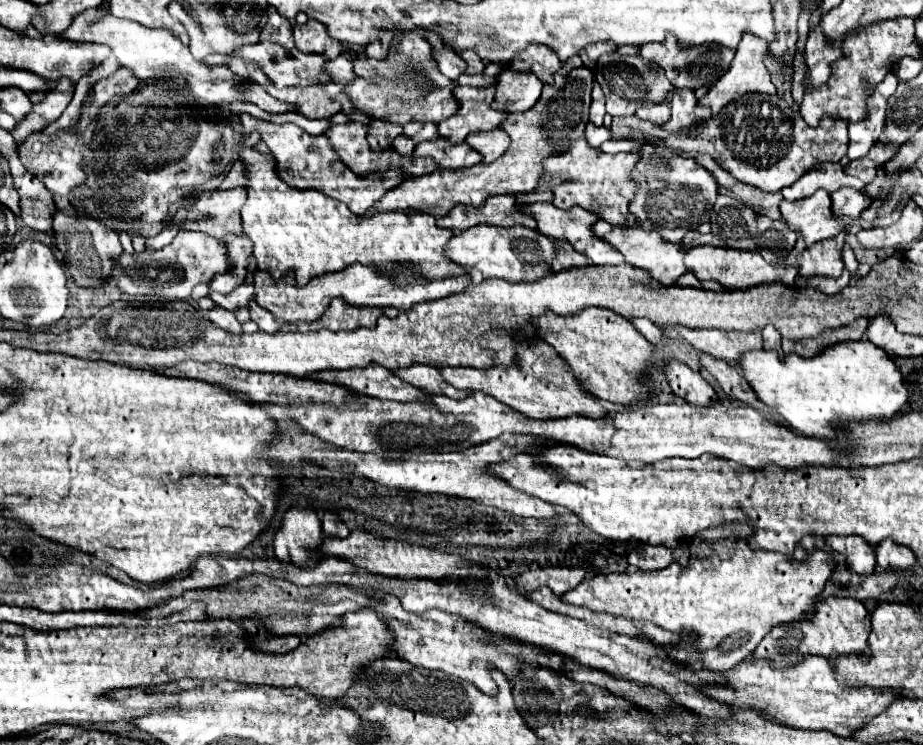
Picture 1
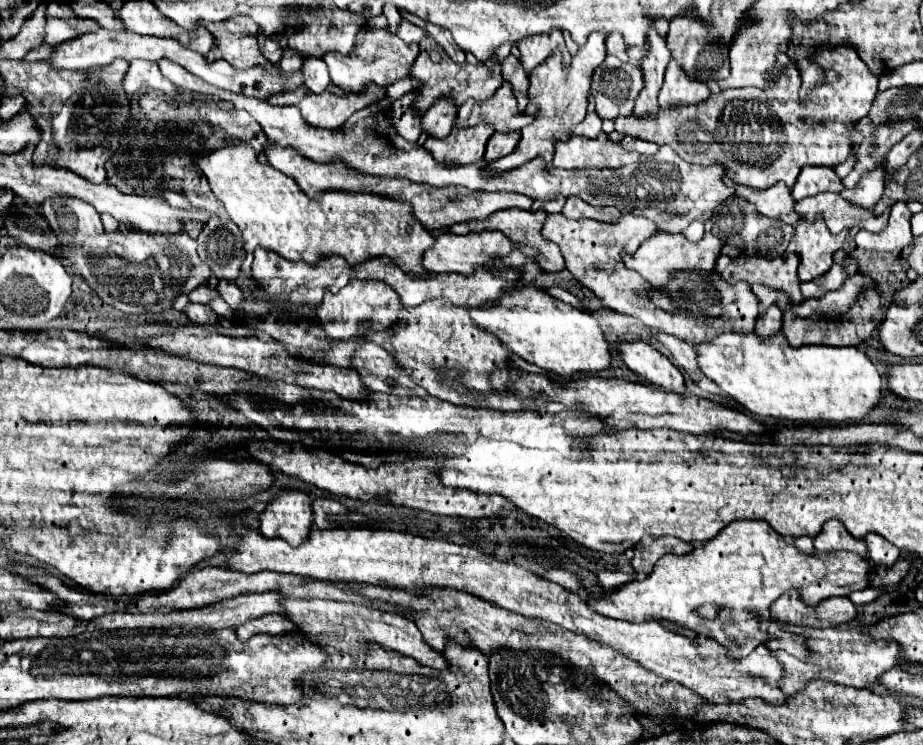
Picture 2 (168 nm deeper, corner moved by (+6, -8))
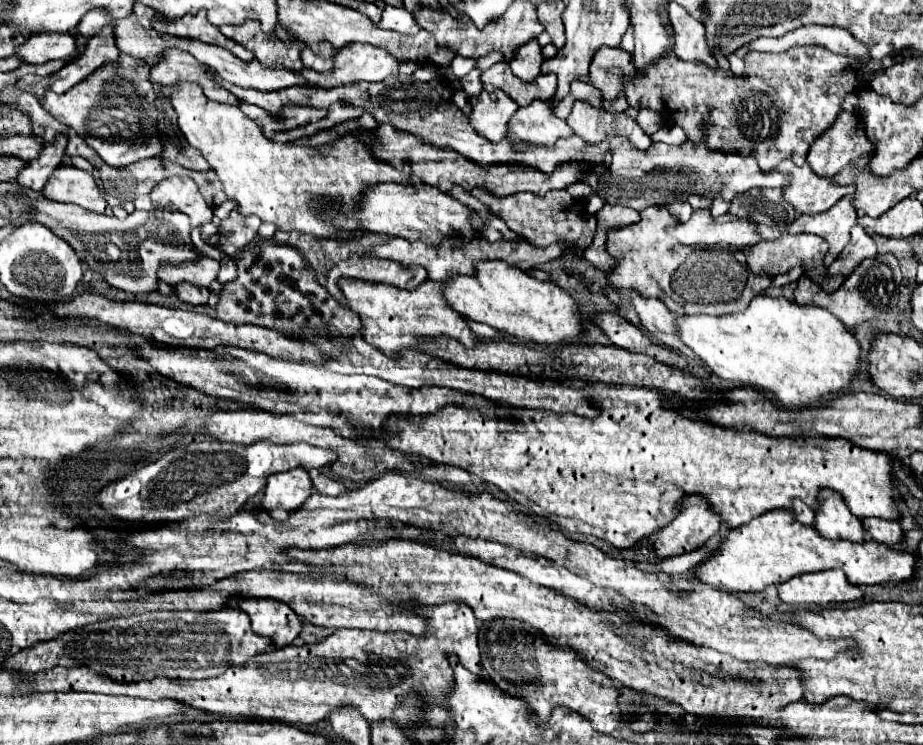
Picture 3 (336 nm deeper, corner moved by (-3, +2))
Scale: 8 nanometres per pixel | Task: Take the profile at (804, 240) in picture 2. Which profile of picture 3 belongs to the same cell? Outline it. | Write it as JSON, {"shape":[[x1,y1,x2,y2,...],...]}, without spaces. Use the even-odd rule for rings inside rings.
{"shape":[[853,195,843,197,829,211,823,211,817,215,799,215,791,223,791,229,819,235,829,243,829,253,825,257,825,265,833,263,837,259,837,255,843,251,843,247,849,243,851,227,857,223,857,213,855,213,851,201,853,201]]}

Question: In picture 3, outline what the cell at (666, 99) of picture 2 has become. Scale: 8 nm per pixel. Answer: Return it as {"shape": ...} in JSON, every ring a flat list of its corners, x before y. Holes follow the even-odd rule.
{"shape":[[669,3,669,17,675,29,675,53,685,61,705,61,709,67,717,67,711,47,705,39,705,27,695,21,681,5]]}

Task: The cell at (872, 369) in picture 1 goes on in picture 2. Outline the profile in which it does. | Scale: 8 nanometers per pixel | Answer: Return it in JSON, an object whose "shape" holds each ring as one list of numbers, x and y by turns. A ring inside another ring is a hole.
{"shape":[[722,333,718,337,712,339,712,343,704,343,698,347,698,365,702,369,702,373,716,381,716,385,732,395,746,411,758,415,758,417,774,417,778,421,790,421,790,423,810,423,810,421,826,421,826,423,844,423,844,421,858,421,862,417,866,417,882,399,882,377,878,373,878,369,874,367,874,363,856,347,828,347,828,345,804,345,804,347,798,347,798,349,792,349,788,345,788,341,784,339,782,333,766,339,766,341,760,341,758,335,738,335,738,333]]}

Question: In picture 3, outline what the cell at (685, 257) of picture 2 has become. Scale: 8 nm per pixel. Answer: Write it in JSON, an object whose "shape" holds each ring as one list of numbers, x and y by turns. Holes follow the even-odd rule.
{"shape":[[695,209,691,219,687,223,681,223,671,229,673,237,679,239,685,245,695,243,733,243,733,245,755,245,761,241,757,235,757,223,751,223,747,219,739,219,731,213,725,213,723,217,711,217,711,209]]}

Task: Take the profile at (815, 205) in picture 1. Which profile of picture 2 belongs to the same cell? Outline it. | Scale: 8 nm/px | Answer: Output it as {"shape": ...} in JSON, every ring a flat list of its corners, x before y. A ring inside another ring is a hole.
{"shape":[[824,193,802,199,796,203,796,213,802,221,814,223,818,217,824,219,830,233,840,233,842,229,866,229,870,233,880,233,886,227,888,211,880,217,874,217,872,211,864,211,858,207,848,205,840,195]]}

